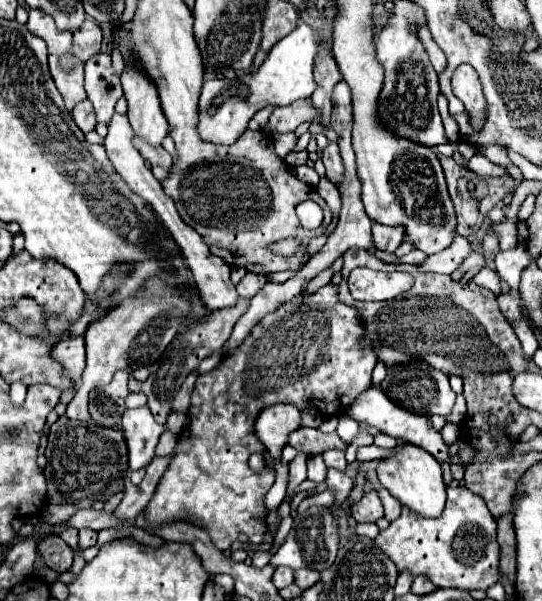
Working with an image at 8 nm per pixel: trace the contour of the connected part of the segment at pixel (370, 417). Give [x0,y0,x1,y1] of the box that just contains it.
[348,387,452,463]

